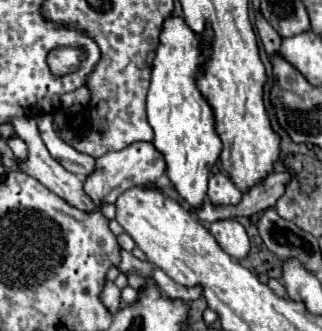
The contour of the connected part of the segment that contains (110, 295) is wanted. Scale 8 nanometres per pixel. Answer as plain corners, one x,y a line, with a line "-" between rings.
107,280
103,286
103,292
101,292
101,302
103,302
103,306
111,312
111,314
115,314
117,310
120,308
121,302
121,290
115,285
113,281

